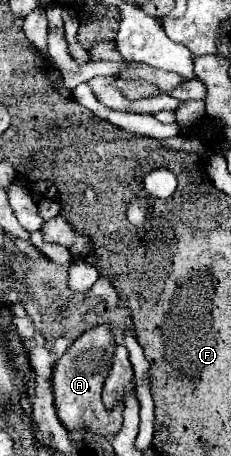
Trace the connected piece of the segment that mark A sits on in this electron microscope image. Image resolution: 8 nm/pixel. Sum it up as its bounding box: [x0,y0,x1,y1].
[52,324,122,436]

